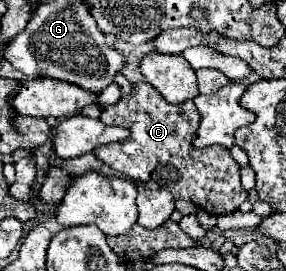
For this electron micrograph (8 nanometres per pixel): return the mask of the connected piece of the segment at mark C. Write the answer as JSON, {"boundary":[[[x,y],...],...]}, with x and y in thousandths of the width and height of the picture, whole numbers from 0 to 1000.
{"boundary":[[[469,303],[455,354],[420,362],[392,391],[364,391],[350,443],[378,465],[455,472],[455,509],[434,524],[364,531],[329,568],[385,605],[406,635],[441,642],[462,664],[538,664],[601,708],[608,738],[664,738],[727,790],[776,797],[811,790],[867,731],[867,708],[839,672],[839,605],[811,583],[783,539],[678,546],[678,487],[699,458],[699,413],[671,369],[636,384],[580,384],[538,325],[510,303]]]}

